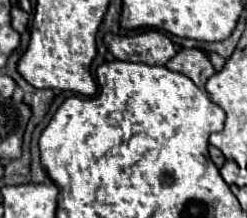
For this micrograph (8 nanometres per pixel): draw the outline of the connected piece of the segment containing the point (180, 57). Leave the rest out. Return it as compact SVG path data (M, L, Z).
M182 49L182 51L178 51L166 63L166 67L170 71L178 71L178 73L190 77L200 89L204 89L204 83L208 81L208 77L214 75L214 67L212 67L210 59L200 49Z

